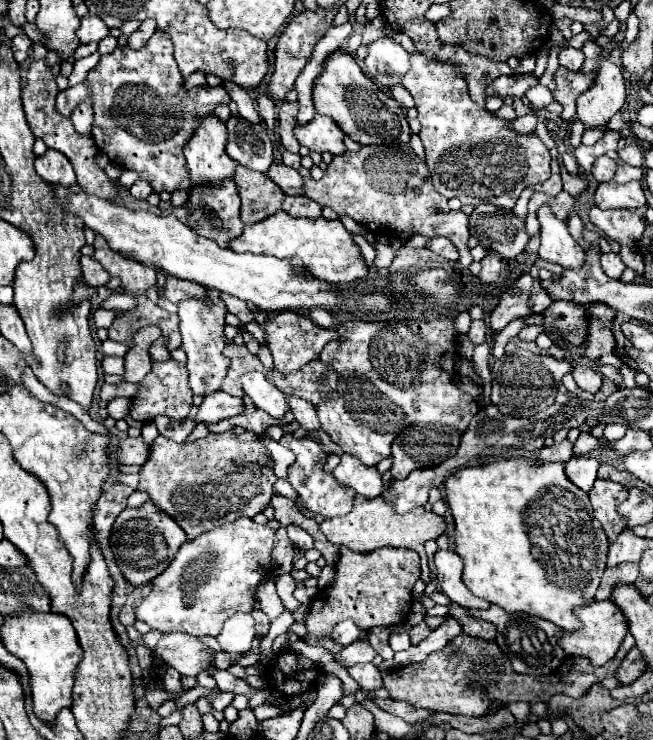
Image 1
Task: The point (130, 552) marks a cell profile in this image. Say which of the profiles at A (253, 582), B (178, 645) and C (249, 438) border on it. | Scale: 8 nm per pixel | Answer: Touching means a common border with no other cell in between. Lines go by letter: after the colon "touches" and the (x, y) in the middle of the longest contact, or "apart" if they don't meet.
A: touches (168, 565)
B: apart
C: touches (170, 517)

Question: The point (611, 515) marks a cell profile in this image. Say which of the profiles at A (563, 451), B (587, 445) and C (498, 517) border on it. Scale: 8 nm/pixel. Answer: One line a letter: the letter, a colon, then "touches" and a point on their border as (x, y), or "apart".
A: apart
B: apart
C: touches (597, 518)

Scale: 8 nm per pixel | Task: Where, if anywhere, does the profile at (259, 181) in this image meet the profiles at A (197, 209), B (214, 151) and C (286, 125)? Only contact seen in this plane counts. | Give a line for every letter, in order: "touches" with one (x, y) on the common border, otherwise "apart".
A: touches (240, 201)
B: touches (234, 171)
C: apart

